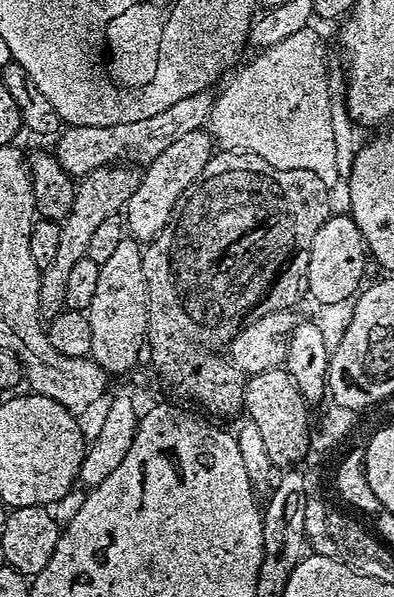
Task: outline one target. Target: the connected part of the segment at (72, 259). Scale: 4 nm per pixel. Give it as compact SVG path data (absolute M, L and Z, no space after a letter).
M124 163L119 165L104 165L90 173L88 177L80 178L76 182L75 203L71 203L71 211L65 220L60 222L59 248L55 254L55 263L51 267L41 270L41 282L39 283L39 307L42 318L52 319L65 312L67 306L67 279L75 268L75 263L83 259L91 242L91 235L98 230L99 225L108 217L116 217L129 204L131 195L135 195L135 189L141 183L142 174L136 168Z

